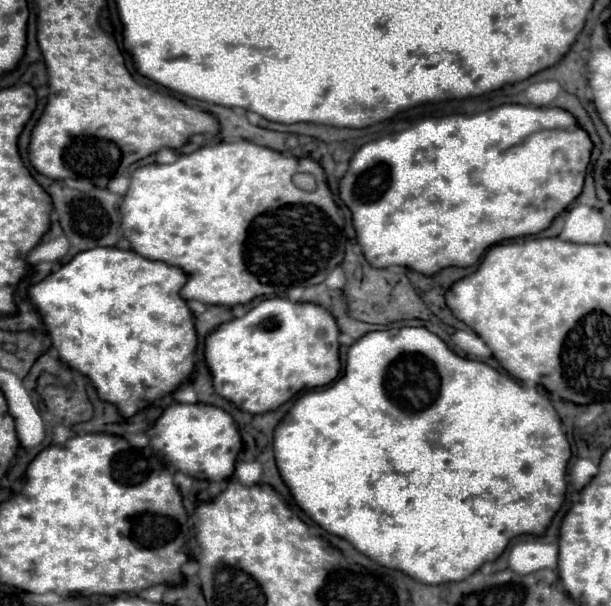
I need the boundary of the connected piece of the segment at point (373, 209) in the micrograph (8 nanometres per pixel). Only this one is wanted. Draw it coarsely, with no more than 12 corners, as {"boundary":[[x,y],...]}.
{"boundary":[[562,108],[426,118],[340,180],[370,266],[546,230],[592,150]]}

